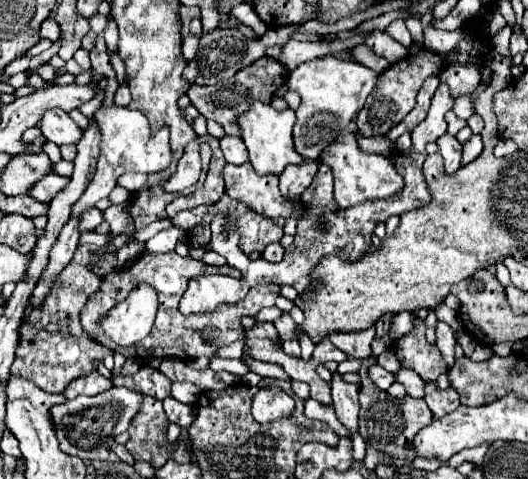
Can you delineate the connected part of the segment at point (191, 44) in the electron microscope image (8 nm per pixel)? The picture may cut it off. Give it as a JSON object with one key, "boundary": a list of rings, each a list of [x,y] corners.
{"boundary":[[[191,33],[183,39],[183,55],[185,55],[187,61],[191,61],[191,59],[195,57],[197,45],[199,45],[199,37],[195,37],[195,35],[191,35]]]}

